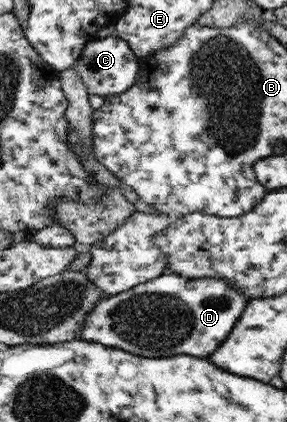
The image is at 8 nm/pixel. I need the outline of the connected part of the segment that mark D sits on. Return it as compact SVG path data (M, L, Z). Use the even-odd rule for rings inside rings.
M167 272L157 279L130 288L129 291L105 296L88 312L86 324L82 326L78 338L151 358L189 355L207 359L229 338L247 306L248 296L226 280L192 279Z

